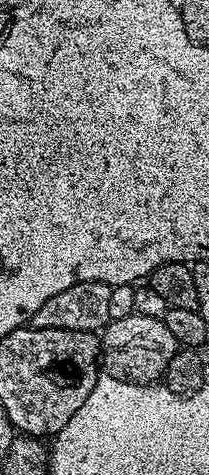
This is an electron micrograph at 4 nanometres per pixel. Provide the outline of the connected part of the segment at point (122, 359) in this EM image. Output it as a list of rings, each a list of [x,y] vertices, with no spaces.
[[[138,313],[129,317],[113,319],[101,332],[101,367],[104,372],[118,379],[124,379],[130,383],[155,383],[162,380],[167,371],[169,361],[173,361],[175,352],[180,350],[180,343],[176,341],[173,334],[163,323],[162,319],[145,317]]]

